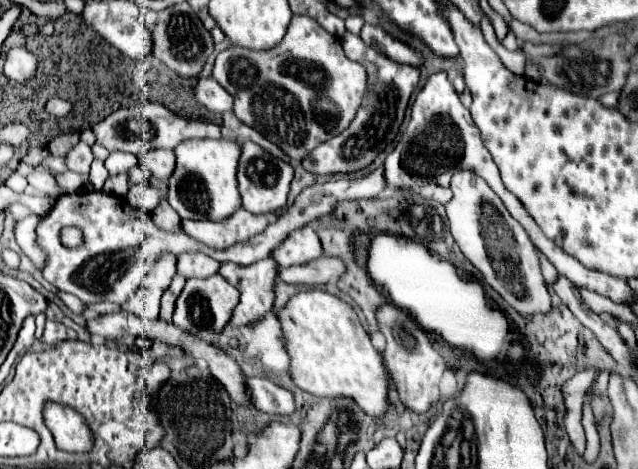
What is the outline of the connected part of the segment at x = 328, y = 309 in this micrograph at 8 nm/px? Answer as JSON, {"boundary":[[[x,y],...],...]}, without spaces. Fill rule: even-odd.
{"boundary":[[[310,289],[296,293],[278,313],[278,319],[292,359],[290,373],[300,389],[326,399],[352,399],[374,419],[386,415],[390,407],[392,375],[384,367],[382,355],[372,347],[368,333],[348,303],[330,293]]]}

